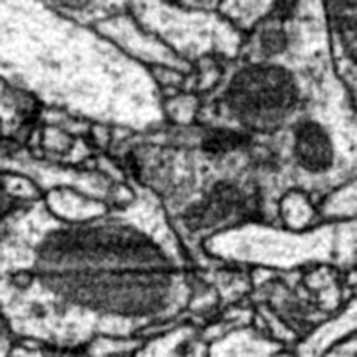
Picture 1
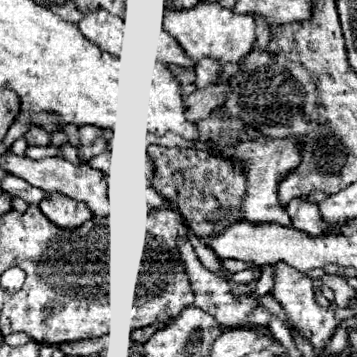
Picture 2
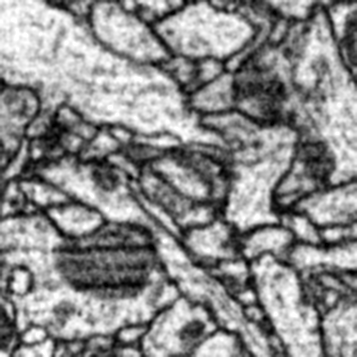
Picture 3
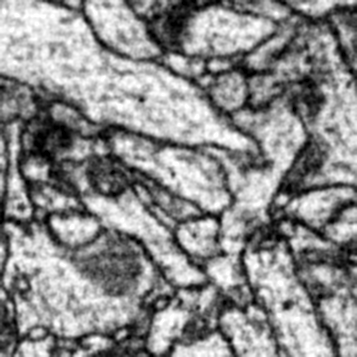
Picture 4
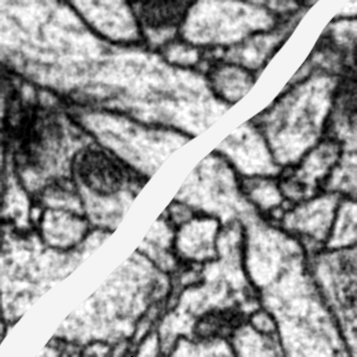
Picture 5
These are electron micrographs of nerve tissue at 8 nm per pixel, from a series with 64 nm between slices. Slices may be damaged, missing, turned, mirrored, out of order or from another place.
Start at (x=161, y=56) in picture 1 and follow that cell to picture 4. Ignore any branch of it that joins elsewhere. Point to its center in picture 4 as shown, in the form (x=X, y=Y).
(x=116, y=25)

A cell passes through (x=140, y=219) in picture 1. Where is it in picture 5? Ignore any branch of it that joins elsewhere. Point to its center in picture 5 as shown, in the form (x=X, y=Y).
(x=103, y=302)

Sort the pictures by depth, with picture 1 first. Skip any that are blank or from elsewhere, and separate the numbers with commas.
1, 2, 3, 4, 5

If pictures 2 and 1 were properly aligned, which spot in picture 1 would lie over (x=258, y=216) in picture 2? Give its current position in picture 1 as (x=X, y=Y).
(x=248, y=216)

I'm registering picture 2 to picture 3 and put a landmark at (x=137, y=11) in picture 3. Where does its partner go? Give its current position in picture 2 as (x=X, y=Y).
(x=119, y=11)

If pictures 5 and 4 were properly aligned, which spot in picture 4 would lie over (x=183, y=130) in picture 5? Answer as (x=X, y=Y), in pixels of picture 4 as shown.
(x=193, y=138)

